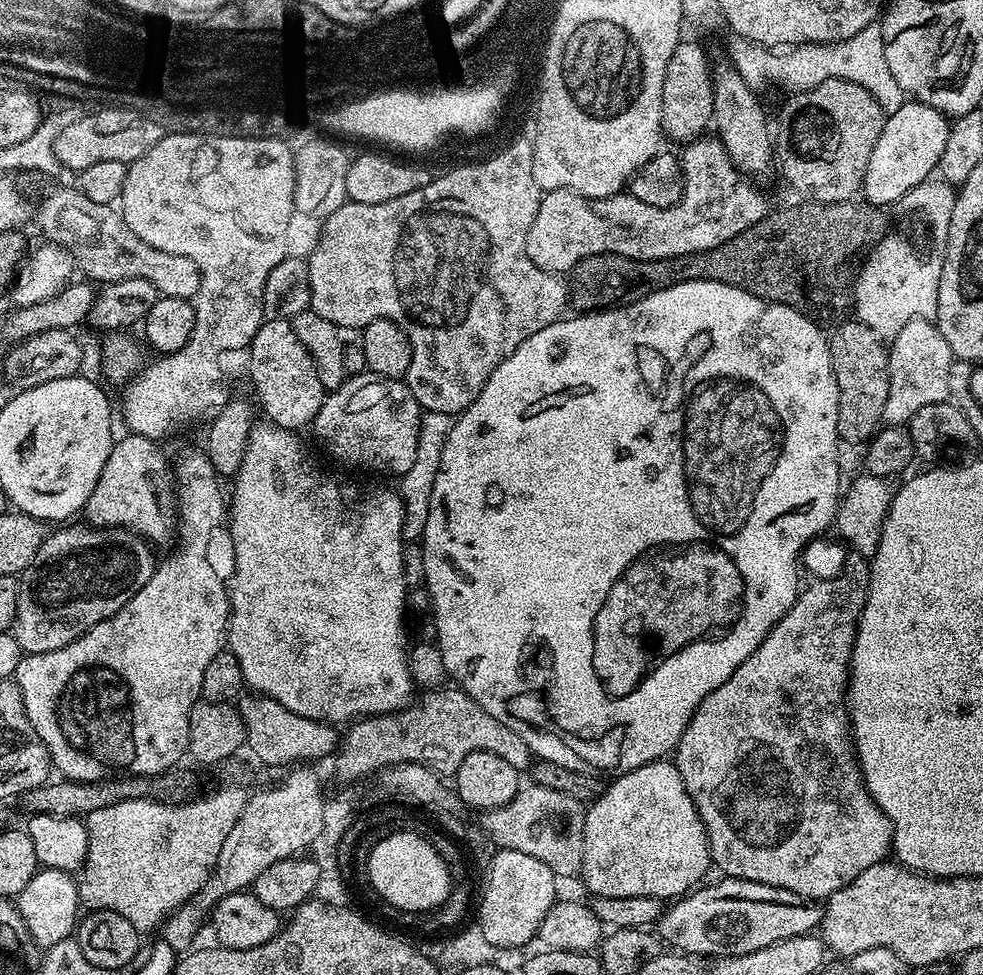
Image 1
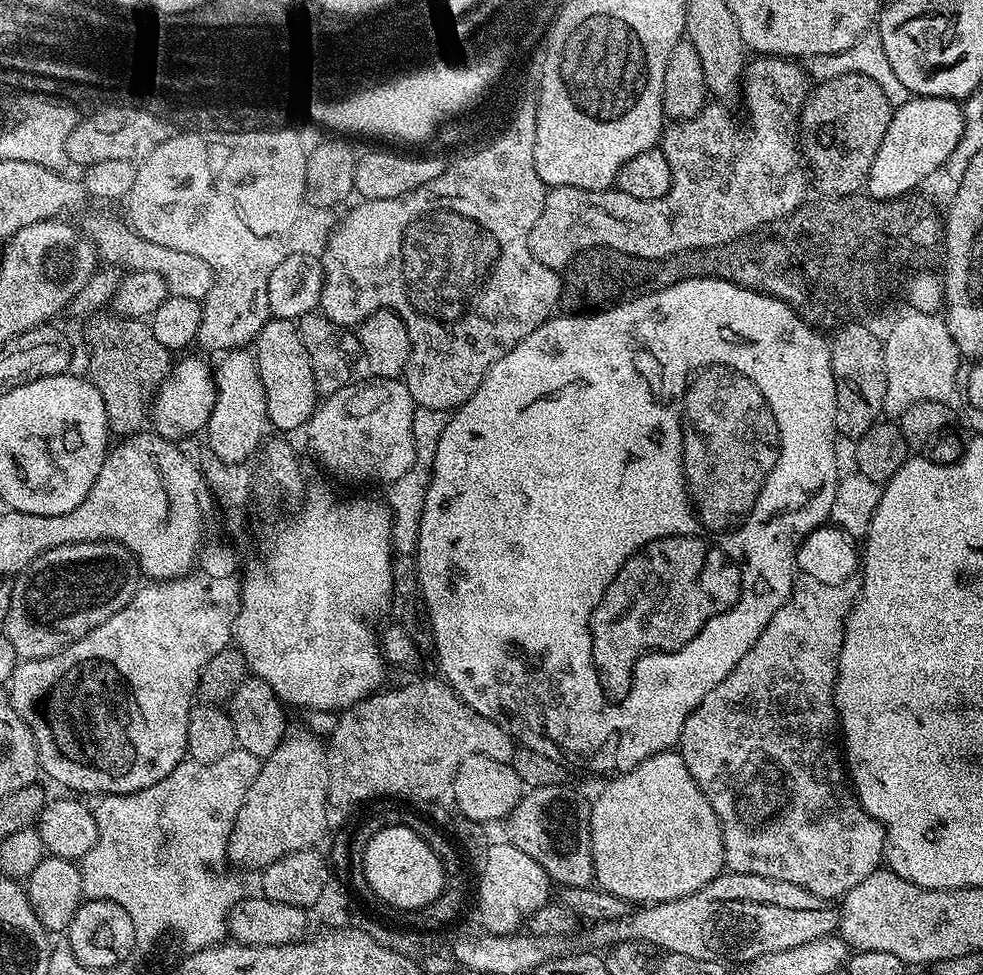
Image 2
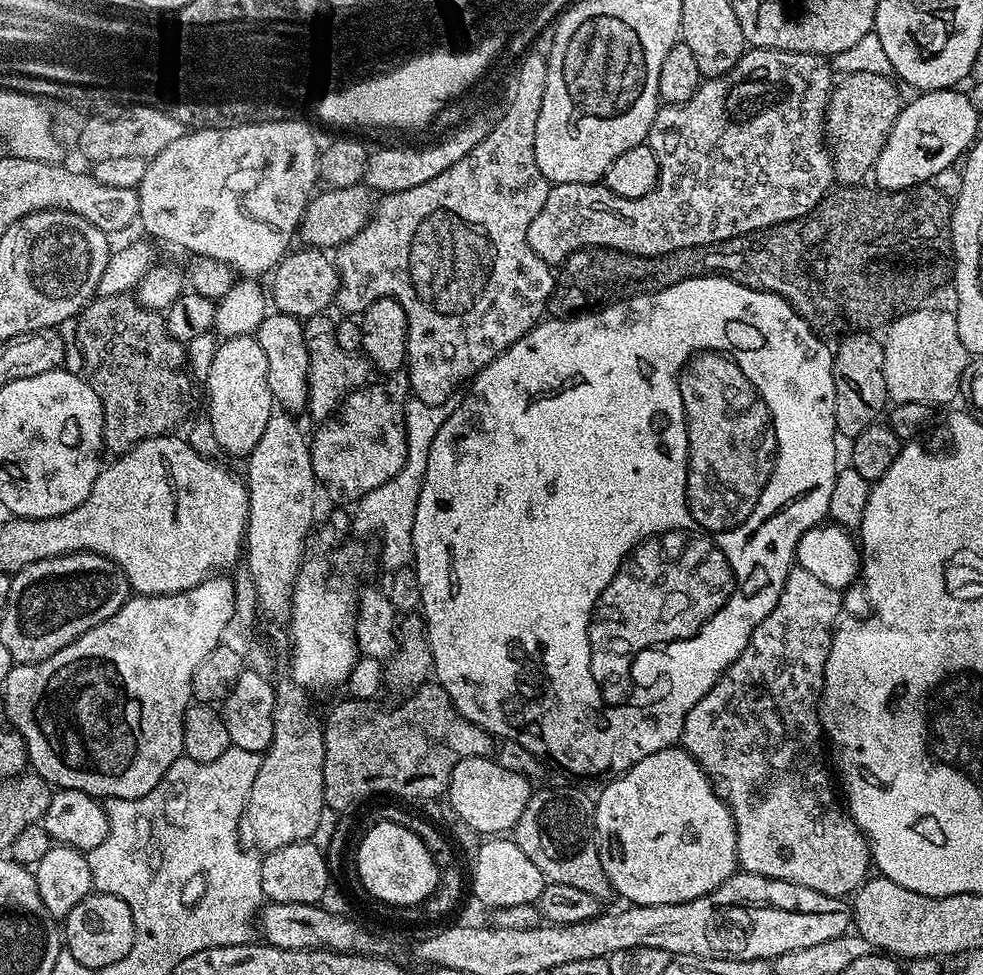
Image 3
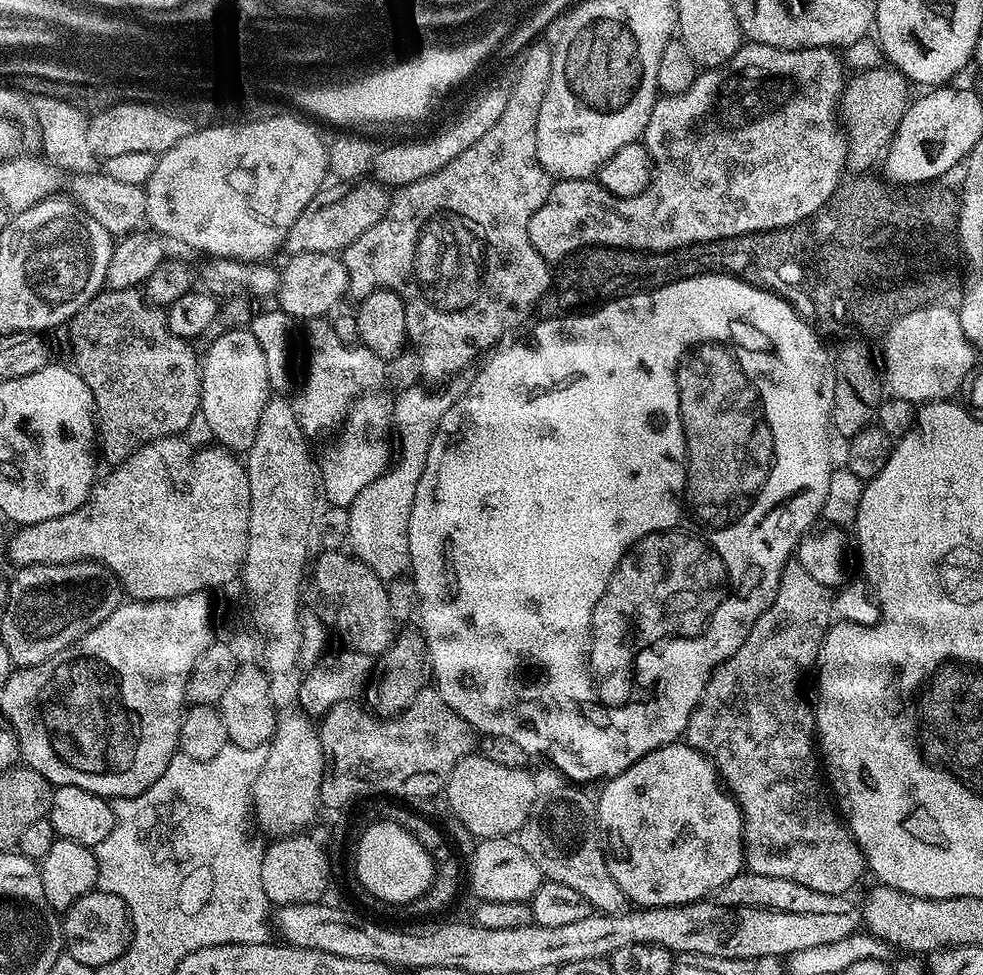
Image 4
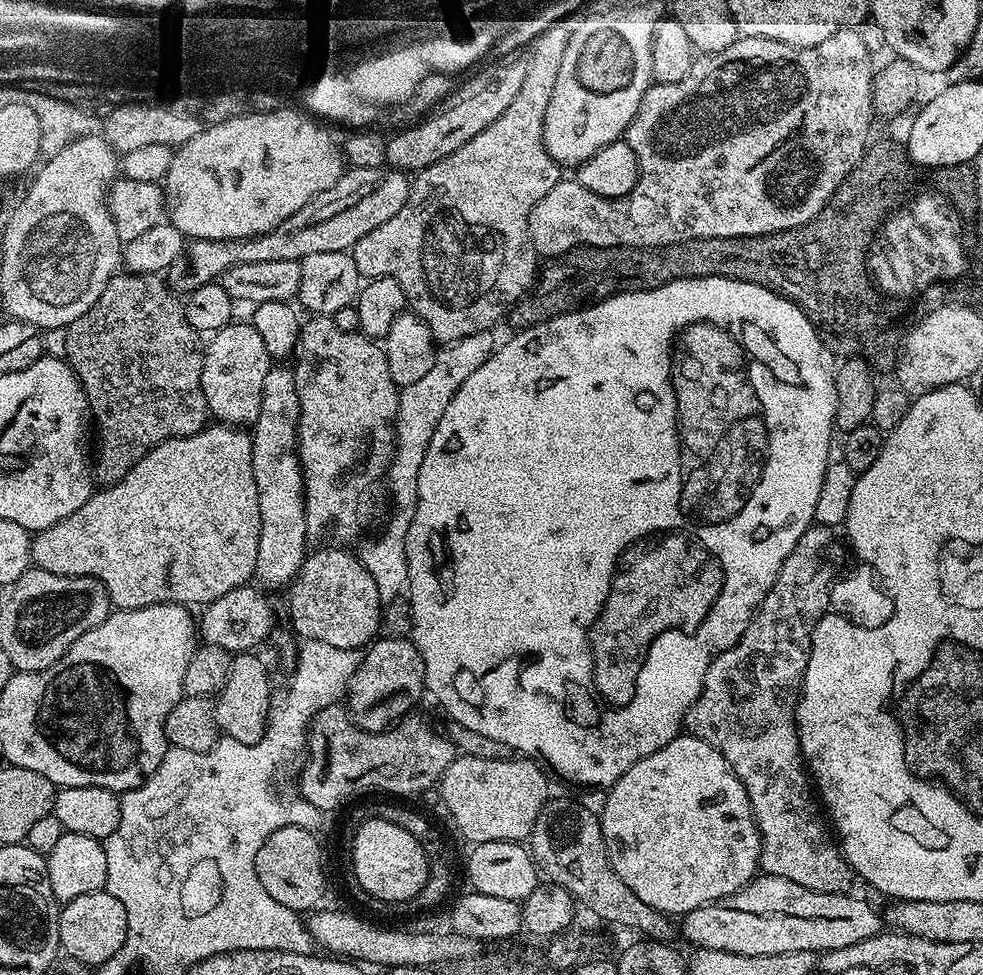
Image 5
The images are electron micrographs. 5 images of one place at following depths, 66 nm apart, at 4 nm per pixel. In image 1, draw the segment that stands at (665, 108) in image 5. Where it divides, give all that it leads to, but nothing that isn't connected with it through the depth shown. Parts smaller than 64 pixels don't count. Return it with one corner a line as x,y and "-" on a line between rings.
701,135
685,143
683,148
684,153
681,151
678,159
684,170
684,193
680,195
678,202
674,202
668,208
646,206
646,202
638,202
638,198
630,194
586,198
574,190
565,188
544,192
540,197
538,214
534,214
534,226
530,226
526,234
526,254
530,254
530,262
553,274
568,274
582,258
607,252
622,254
635,260
674,258
722,246
722,242
742,234
742,230
754,226
768,215
770,205
767,198
751,184
753,181
736,167
723,143
715,135

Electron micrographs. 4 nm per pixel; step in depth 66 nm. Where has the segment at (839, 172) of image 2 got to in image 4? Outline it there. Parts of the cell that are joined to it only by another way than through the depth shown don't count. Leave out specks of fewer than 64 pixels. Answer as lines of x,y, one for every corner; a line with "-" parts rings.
881,66
866,68
855,73
847,83
842,97
842,108
855,121
850,130
850,164
856,170
868,170
876,159
885,155
892,142
892,135
898,130
910,103
908,88
910,81
897,68

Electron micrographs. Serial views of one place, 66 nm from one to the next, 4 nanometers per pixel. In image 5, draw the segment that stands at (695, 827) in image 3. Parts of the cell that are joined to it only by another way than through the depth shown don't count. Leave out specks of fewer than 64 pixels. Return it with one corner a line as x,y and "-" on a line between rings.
691,734
675,736
669,744
662,746
662,750
658,750
654,754
642,758
634,766
630,766
630,770
626,770
626,774
622,774
622,778
618,778
618,782
607,789
605,796
608,797
604,800
604,809
599,809
598,819
608,857
618,878
622,878
622,882
626,882
626,886
630,886
630,890
634,894
638,894
638,898
642,898
642,902
646,902
646,906
673,918
680,918
685,912
694,910
698,906
734,894
742,886
749,884
757,875
760,866
760,831
756,829
756,819
752,813
750,798
746,794
742,782
734,774
734,770
730,770
726,758
722,758
720,751
711,748
706,741
699,740
697,736

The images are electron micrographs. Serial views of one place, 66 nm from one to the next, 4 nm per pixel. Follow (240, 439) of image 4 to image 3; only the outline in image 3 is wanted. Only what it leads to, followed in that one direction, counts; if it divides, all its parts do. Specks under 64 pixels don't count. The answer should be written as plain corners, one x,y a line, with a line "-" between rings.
255,335
230,336
219,342
221,344
217,346
216,353
208,364
208,424
212,427
212,436
222,451
246,458
252,453
254,446
258,446
258,438
262,438
262,430
266,430
266,422
274,411
270,382
266,374
266,353
256,341

